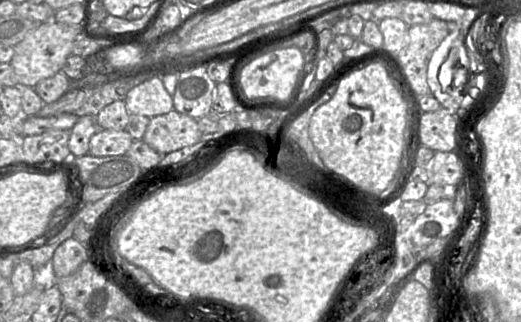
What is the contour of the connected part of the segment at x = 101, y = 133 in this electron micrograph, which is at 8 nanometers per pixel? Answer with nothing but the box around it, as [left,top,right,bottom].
[88,129,133,157]

